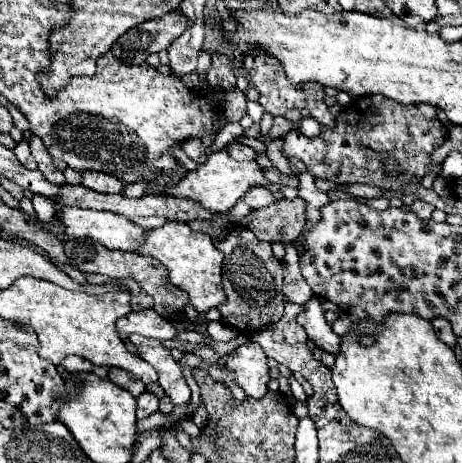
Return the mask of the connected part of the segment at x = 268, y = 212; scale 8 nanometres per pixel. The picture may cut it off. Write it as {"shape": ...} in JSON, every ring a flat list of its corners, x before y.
{"shape":[[283,199,283,201,277,201,269,207,263,207,263,209,253,209,249,215,245,215,239,225,247,227,249,231,255,233,255,237,259,241,269,241,269,243,275,243,275,241,281,241,281,243,295,243,299,233,303,231,303,225,305,225,305,203,303,199]]}

